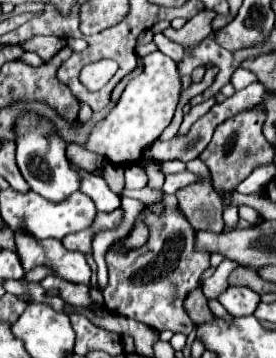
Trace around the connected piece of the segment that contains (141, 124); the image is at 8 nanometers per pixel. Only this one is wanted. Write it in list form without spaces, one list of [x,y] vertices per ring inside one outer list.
[[[153,51],[143,57],[143,71],[127,85],[119,103],[111,109],[111,113],[95,125],[89,135],[87,149],[107,157],[115,165],[129,165],[141,159],[141,151],[147,143],[159,139],[163,129],[171,123],[179,101],[179,71],[171,57],[161,51]]]

